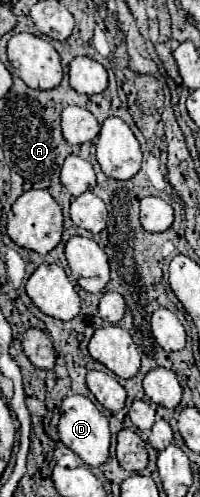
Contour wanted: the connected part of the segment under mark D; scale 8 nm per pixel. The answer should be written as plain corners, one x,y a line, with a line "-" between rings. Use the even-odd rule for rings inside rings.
72,394
62,400
60,406
60,422
58,422
58,436
60,440
76,452
84,464
88,466
102,466
108,460
108,446
110,446
110,428
106,416
90,402
90,398

